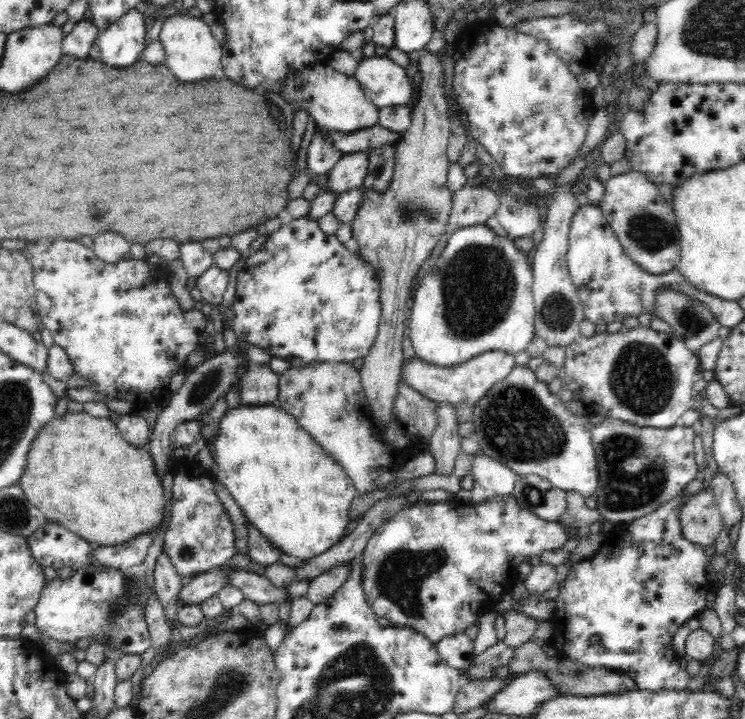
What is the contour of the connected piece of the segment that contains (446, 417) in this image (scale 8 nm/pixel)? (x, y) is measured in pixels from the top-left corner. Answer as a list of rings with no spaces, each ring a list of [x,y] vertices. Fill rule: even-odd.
[[[451,402],[436,403],[436,428],[430,437],[426,450],[434,457],[436,472],[450,475],[454,469],[454,460],[460,452],[462,439],[458,435],[457,407]]]

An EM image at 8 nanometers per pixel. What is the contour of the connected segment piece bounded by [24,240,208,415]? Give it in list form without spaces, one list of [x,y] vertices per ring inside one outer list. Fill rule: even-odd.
[[[34,240],[28,242],[25,253],[30,259],[30,265],[34,268],[33,283],[37,290],[37,305],[41,314],[43,328],[48,329],[52,333],[53,344],[62,347],[62,351],[68,355],[68,360],[72,363],[74,374],[79,374],[88,381],[84,387],[90,388],[102,397],[110,400],[125,400],[132,403],[132,414],[139,415],[140,410],[148,407],[151,403],[160,404],[161,401],[168,396],[168,386],[170,378],[185,366],[188,354],[197,349],[198,338],[206,328],[208,316],[204,315],[197,305],[189,311],[183,311],[170,290],[169,274],[165,268],[152,268],[144,259],[122,259],[114,264],[106,264],[100,260],[93,251],[93,248],[86,248],[78,242],[72,240]]]

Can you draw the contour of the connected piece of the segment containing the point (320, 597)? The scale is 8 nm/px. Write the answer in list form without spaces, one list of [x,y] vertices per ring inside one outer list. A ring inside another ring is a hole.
[[[353,558],[348,562],[340,562],[340,564],[332,566],[330,570],[326,570],[310,580],[306,595],[315,606],[326,602],[327,598],[330,598],[341,586],[344,586],[352,565]]]

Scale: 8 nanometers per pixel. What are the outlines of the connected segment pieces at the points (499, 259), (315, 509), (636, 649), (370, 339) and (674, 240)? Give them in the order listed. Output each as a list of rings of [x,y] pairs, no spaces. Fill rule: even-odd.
[[[486,224],[457,229],[448,237],[447,244],[436,261],[433,272],[426,274],[422,280],[422,283],[417,289],[416,296],[413,298],[413,307],[407,315],[407,336],[413,342],[415,356],[421,358],[424,362],[429,362],[436,366],[449,367],[467,362],[470,358],[475,358],[478,354],[486,351],[501,350],[502,352],[514,355],[516,352],[522,352],[528,346],[528,342],[532,340],[532,337],[536,335],[532,287],[533,271],[531,270],[530,264],[528,264],[528,258],[524,252],[514,246],[512,239],[497,235]]]
[[[239,404],[222,416],[212,443],[220,483],[240,505],[246,520],[284,555],[311,559],[327,552],[341,540],[349,524],[350,506],[358,496],[357,490],[346,470],[299,425],[297,418],[275,404]]]
[[[674,498],[670,502],[666,502],[666,505],[660,509],[644,516],[644,518],[638,518],[626,526],[619,529],[611,537],[608,537],[602,544],[600,551],[592,558],[586,559],[584,562],[572,563],[566,578],[562,584],[560,584],[560,590],[558,590],[558,596],[555,598],[555,614],[552,617],[554,624],[554,633],[551,636],[549,642],[557,648],[560,652],[561,658],[570,658],[583,662],[590,666],[590,668],[605,668],[622,675],[630,677],[636,684],[636,688],[642,691],[650,691],[650,693],[657,693],[660,691],[681,691],[686,689],[689,682],[689,674],[686,668],[681,666],[680,656],[674,651],[672,645],[672,637],[674,633],[682,624],[698,616],[706,608],[706,594],[710,594],[710,591],[714,591],[714,583],[711,583],[706,579],[706,561],[708,557],[704,553],[702,547],[692,544],[683,538],[680,529],[680,508],[685,504],[684,498]],[[590,636],[598,636],[598,644],[590,645],[588,639]]]
[[[308,217],[297,219],[281,219],[277,231],[269,233],[266,244],[259,250],[250,253],[250,257],[242,263],[242,269],[237,276],[237,287],[232,308],[230,309],[230,322],[233,331],[240,341],[246,344],[260,347],[272,357],[286,360],[292,368],[300,368],[312,362],[340,362],[352,363],[356,358],[364,358],[372,345],[375,344],[381,321],[380,297],[378,297],[378,281],[376,281],[375,270],[367,266],[358,253],[350,252],[335,235],[327,235],[318,228],[316,221],[310,221]]]
[[[634,169],[623,174],[612,175],[602,185],[604,185],[604,194],[602,194],[602,200],[598,202],[597,207],[602,211],[602,216],[618,237],[626,254],[638,267],[649,274],[665,274],[675,270],[680,258],[678,226],[676,226],[672,203],[664,200],[657,185],[646,178],[644,173]]]

